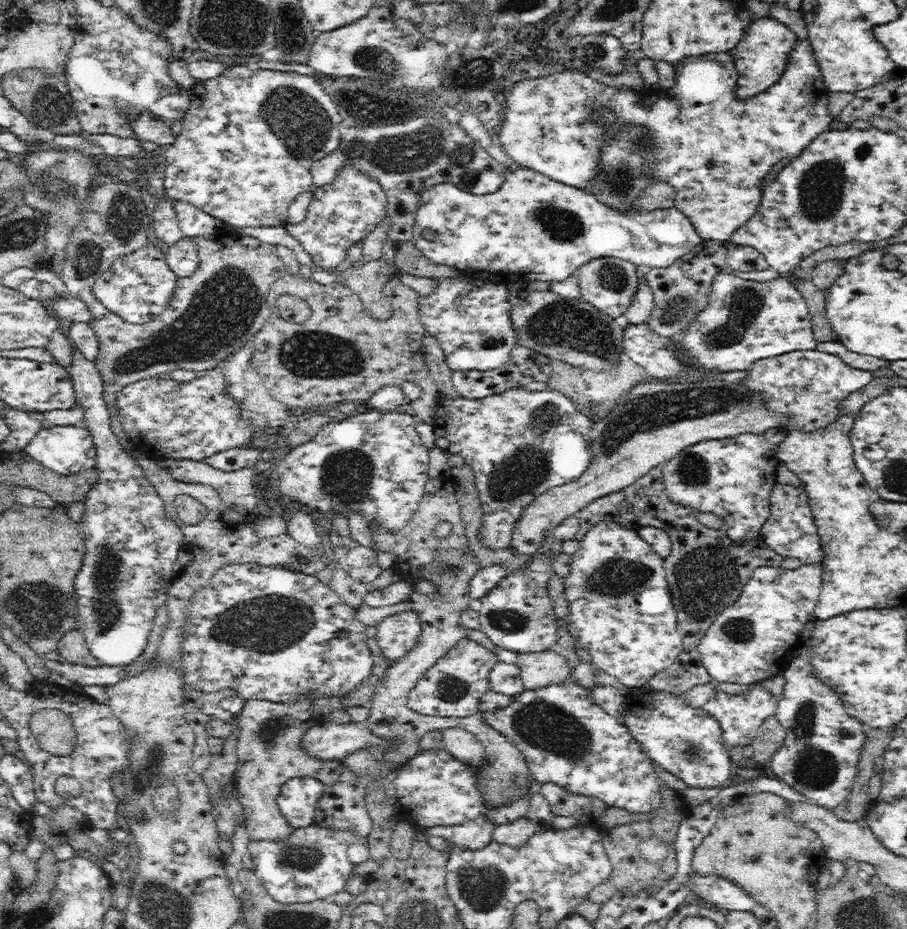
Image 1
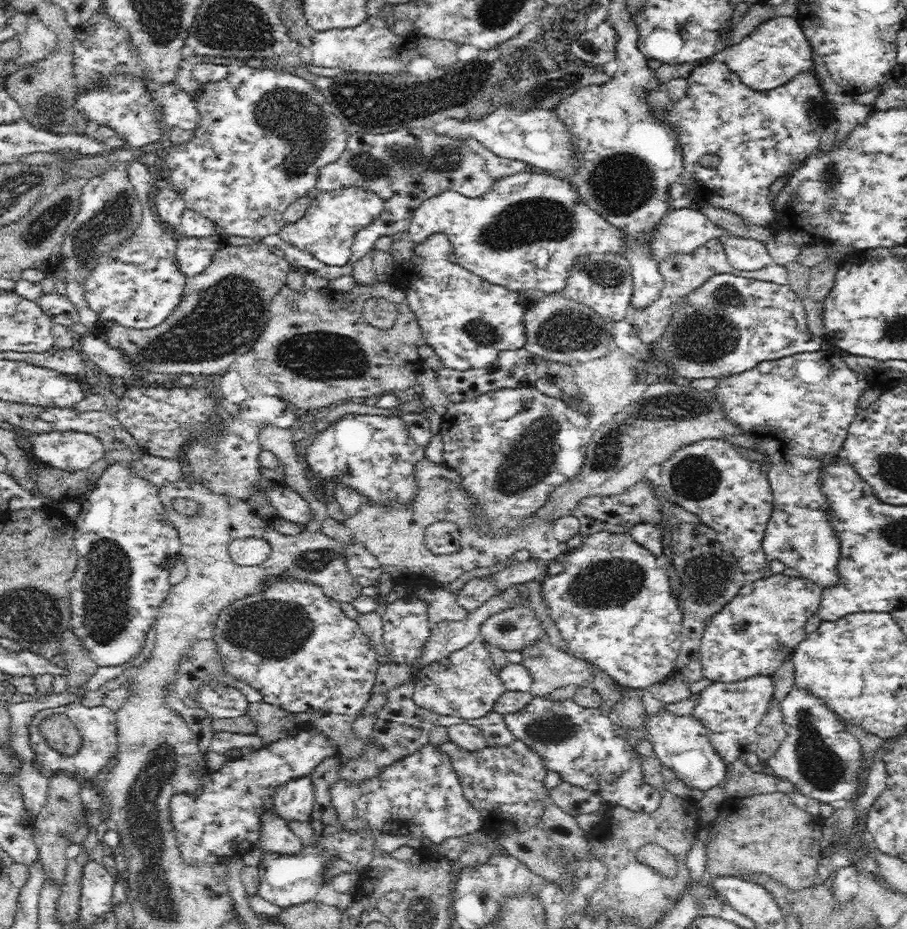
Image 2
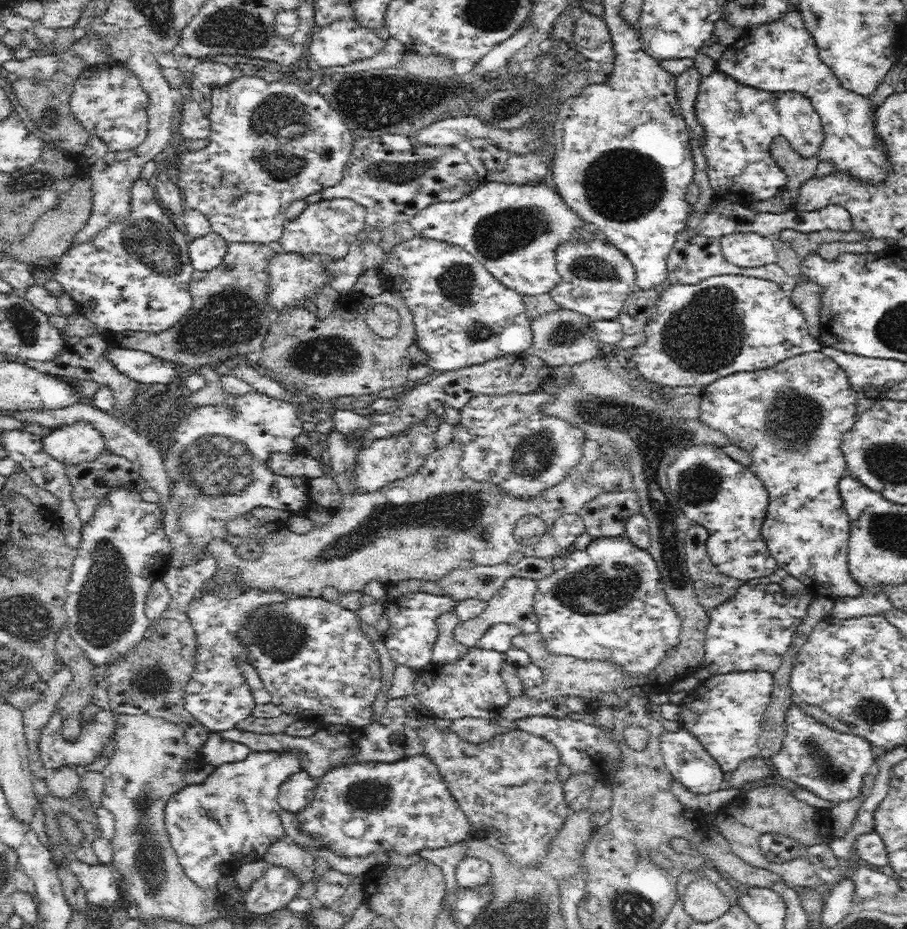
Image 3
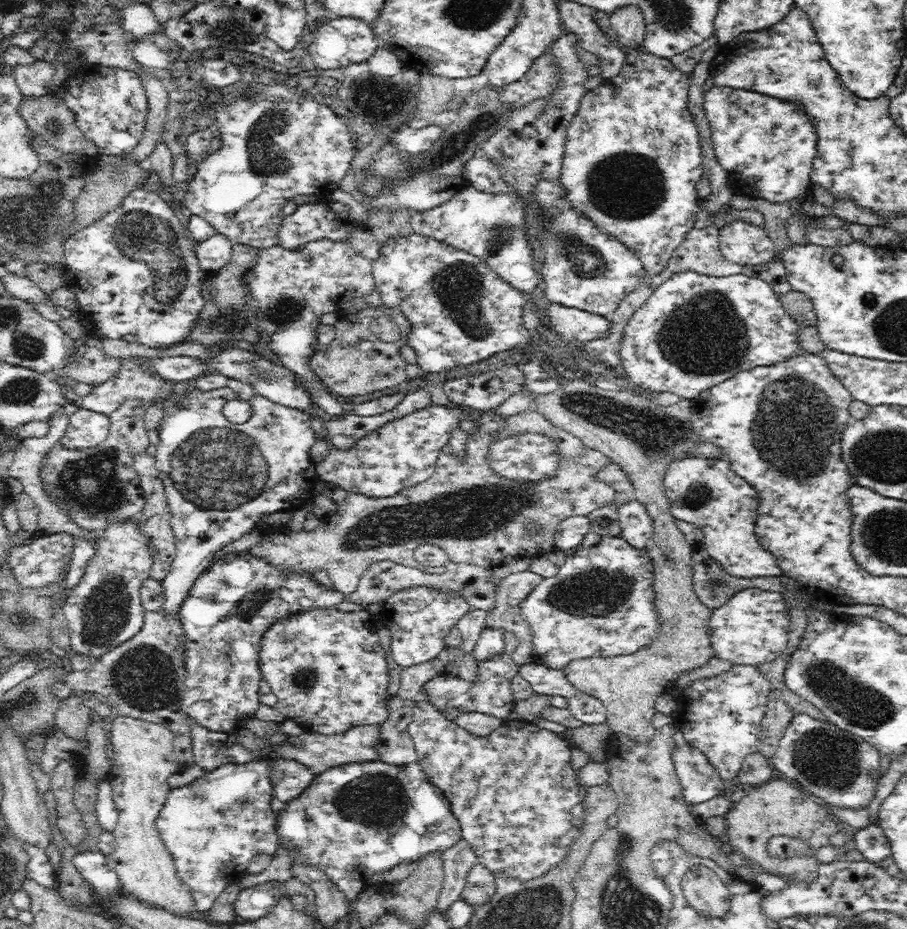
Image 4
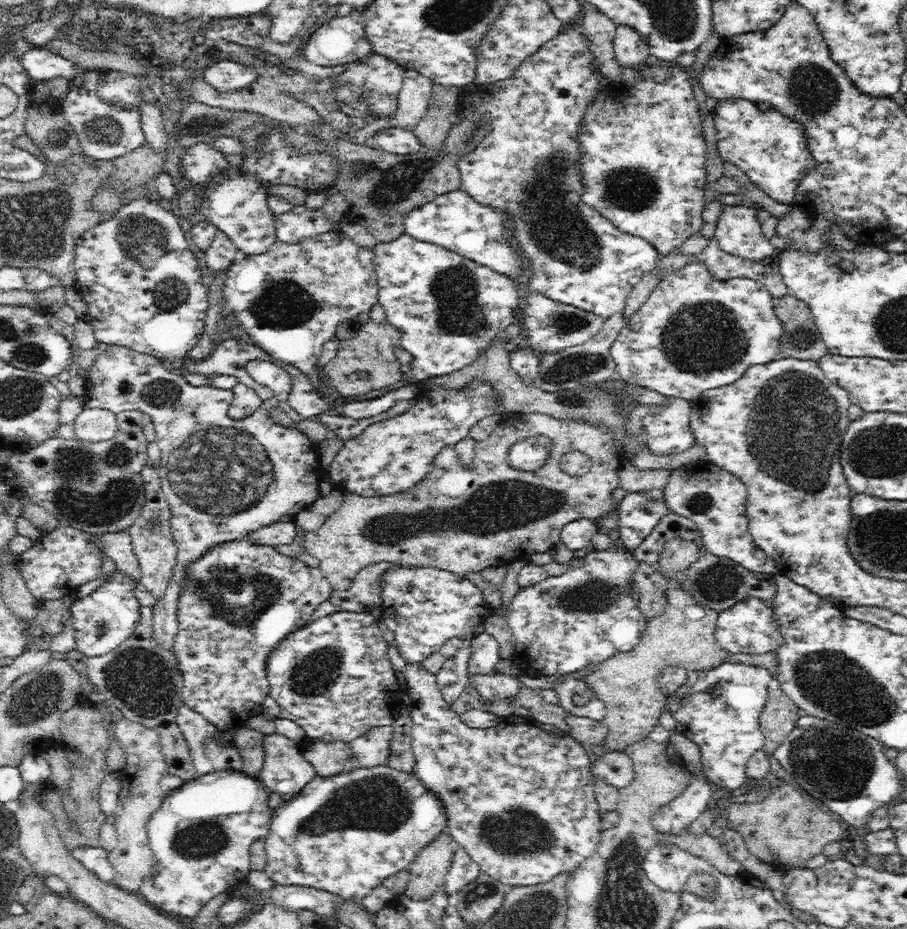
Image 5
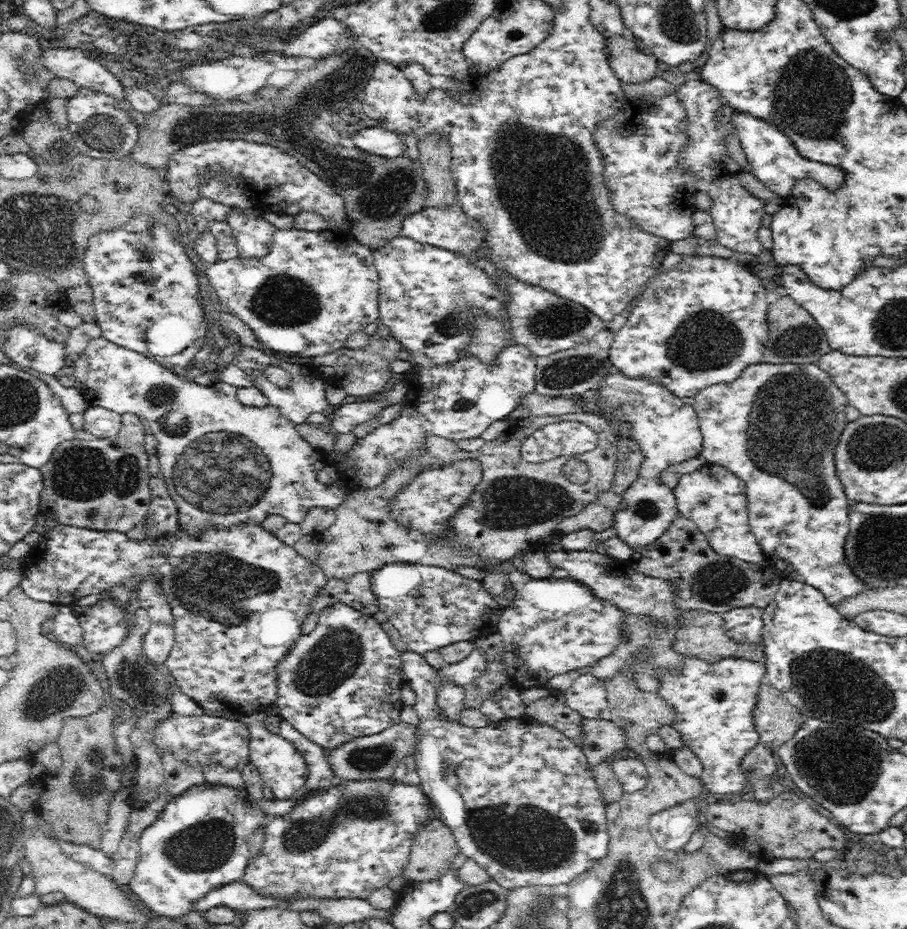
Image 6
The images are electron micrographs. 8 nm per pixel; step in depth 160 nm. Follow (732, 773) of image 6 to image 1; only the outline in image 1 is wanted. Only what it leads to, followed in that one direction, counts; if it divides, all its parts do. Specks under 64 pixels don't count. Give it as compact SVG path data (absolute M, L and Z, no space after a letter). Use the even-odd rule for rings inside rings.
M756 683L754 690L744 692L744 694L736 694L736 696L720 691L712 700L706 702L704 709L720 721L723 732L722 739L724 739L724 744L730 750L734 746L745 747L750 745L757 737L758 728L763 720L770 715L776 714L777 706L778 698L759 686L759 683Z

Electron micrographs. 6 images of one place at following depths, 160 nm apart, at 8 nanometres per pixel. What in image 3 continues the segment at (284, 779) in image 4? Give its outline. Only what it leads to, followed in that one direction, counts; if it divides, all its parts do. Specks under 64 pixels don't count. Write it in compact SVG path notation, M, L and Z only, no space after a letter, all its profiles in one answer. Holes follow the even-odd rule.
M302 770L282 784L277 802L282 810L298 815L315 802L317 786L315 779Z

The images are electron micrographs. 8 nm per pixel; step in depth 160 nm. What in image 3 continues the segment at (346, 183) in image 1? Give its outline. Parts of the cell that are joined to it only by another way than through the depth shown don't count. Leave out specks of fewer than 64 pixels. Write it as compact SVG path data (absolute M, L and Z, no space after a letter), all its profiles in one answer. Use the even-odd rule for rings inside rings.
M350 197L320 199L316 203L307 203L296 220L287 221L278 241L288 253L318 254L337 262L348 254L349 246L364 228L365 216L366 207Z

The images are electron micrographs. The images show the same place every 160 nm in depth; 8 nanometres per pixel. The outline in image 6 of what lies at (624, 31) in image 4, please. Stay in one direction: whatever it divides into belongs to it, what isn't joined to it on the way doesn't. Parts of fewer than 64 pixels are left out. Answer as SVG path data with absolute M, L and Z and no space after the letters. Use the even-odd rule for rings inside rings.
M629 32L605 39L609 63L621 81L640 82L655 76L657 58L638 47L636 37Z

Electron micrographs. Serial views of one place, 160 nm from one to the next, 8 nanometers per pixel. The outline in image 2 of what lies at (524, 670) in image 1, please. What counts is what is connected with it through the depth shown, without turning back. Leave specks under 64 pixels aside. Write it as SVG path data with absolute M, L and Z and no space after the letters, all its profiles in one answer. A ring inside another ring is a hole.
M547 640L521 650L521 665L531 678L531 696L552 694L557 688L573 684L588 685L592 663L566 651L558 650Z

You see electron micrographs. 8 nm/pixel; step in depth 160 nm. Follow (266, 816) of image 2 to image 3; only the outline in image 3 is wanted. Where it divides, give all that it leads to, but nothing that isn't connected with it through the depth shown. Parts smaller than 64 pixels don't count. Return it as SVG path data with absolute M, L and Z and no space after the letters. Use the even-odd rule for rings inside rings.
M288 836L276 837L267 846L263 861L267 864L287 866L302 879L302 882L310 882L314 878L315 854L311 853L305 846L296 843Z

